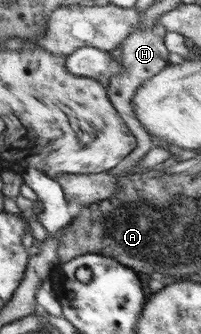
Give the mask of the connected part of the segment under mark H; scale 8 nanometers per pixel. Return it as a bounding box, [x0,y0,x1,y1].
[106,18,170,176]

